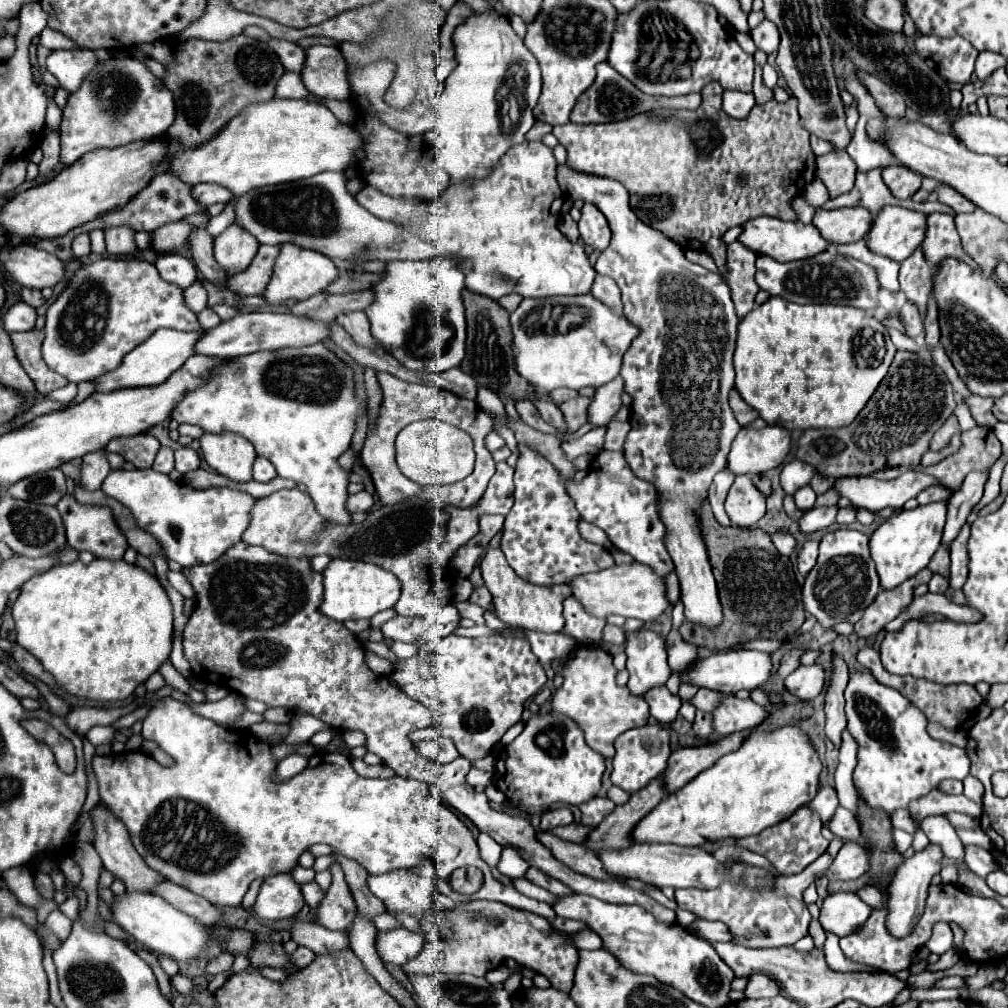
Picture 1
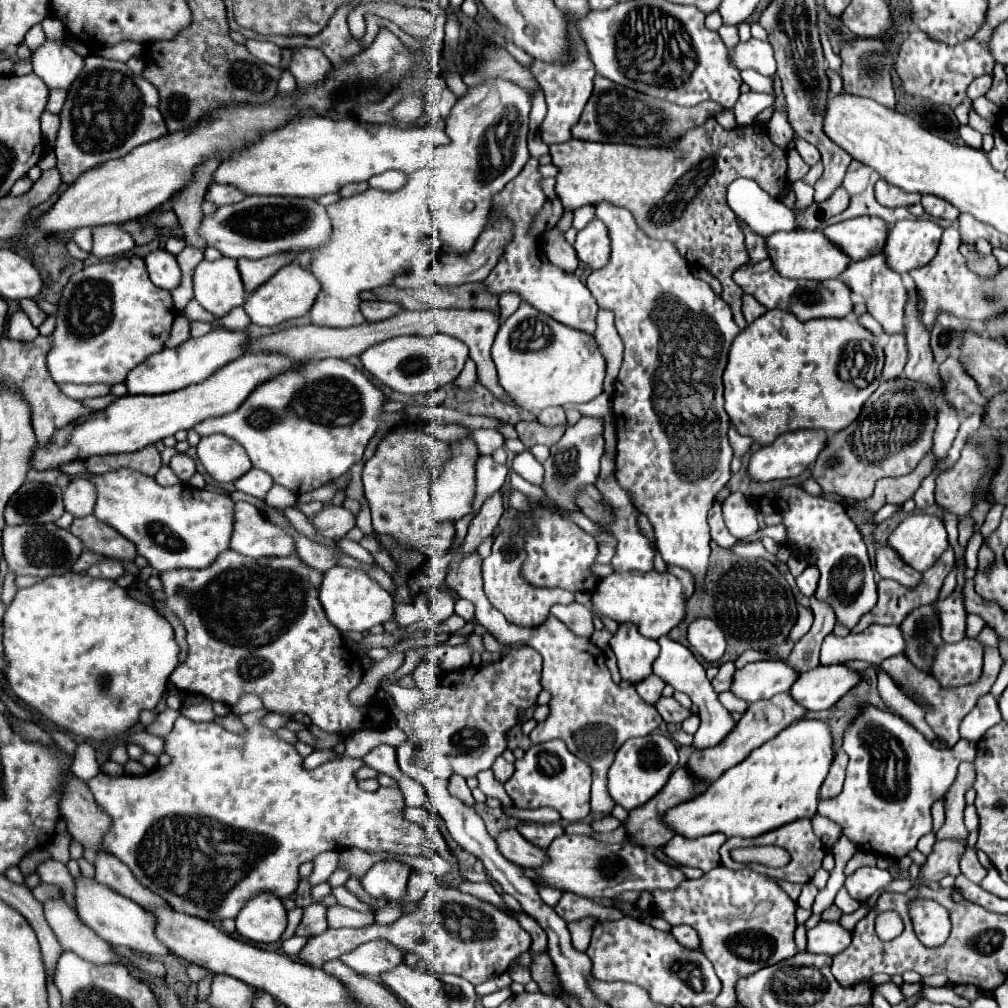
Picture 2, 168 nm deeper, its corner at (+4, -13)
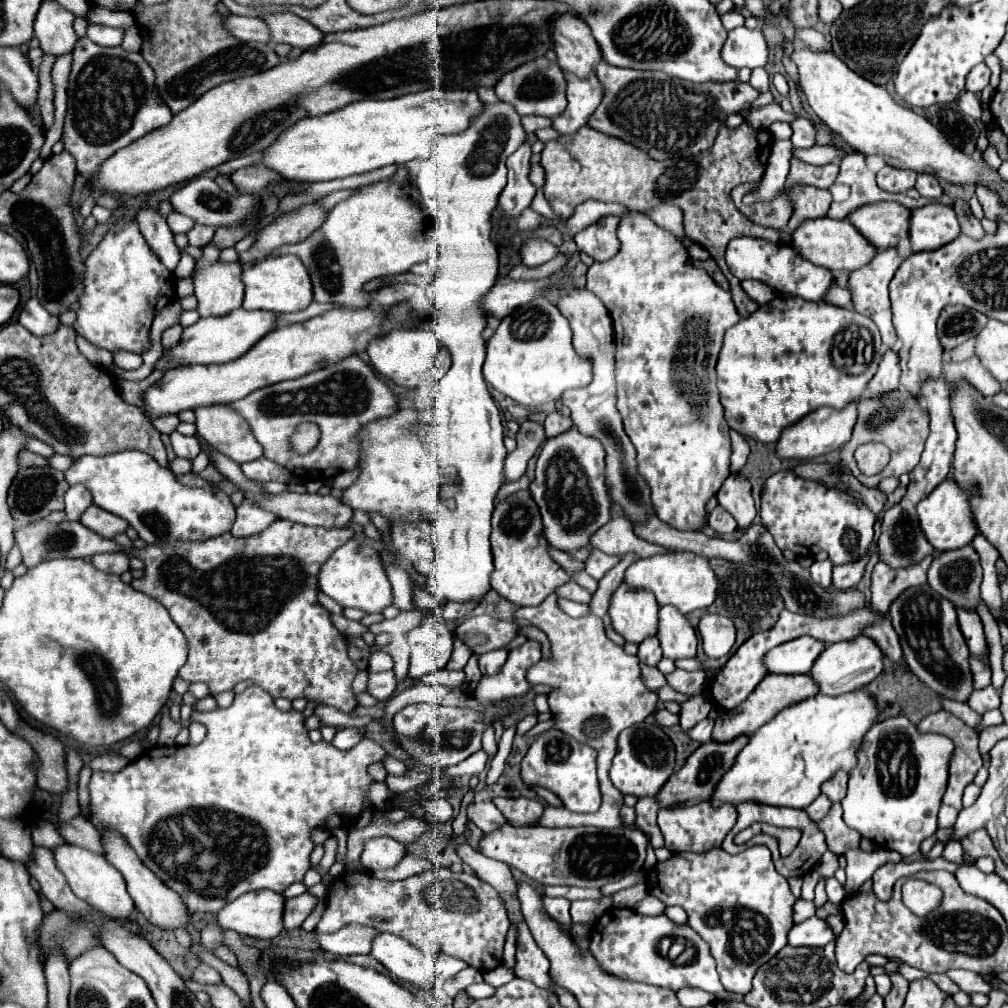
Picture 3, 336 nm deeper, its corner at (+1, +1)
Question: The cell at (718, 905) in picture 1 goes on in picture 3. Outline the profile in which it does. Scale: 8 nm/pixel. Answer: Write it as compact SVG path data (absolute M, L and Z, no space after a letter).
M752 846L740 854L728 854L722 848L710 852L674 852L668 860L656 862L646 878L648 892L662 900L666 906L682 906L688 914L688 926L696 930L704 942L710 946L710 954L716 960L716 970L720 982L726 990L746 994L752 988L752 978L760 966L772 960L786 946L786 932L792 922L792 906L796 902L794 894L784 876L778 876L770 850L766 846Z

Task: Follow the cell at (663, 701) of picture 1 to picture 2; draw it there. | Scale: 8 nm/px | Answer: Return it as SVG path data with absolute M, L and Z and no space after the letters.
M651 676L651 678L645 678L641 682L641 686L637 686L637 692L639 696L649 704L649 706L655 706L657 700L661 698L661 690L665 688L665 682L659 678L659 676Z

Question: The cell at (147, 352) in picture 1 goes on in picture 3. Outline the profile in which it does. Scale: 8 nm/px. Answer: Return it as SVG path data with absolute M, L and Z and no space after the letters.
M238 308L228 316L220 316L220 318L202 318L196 324L184 328L184 342L166 354L170 354L182 364L230 362L244 356L258 340L262 340L268 332L272 332L276 328L276 322L278 322L278 316L274 312L266 312L266 310L248 312L244 308Z

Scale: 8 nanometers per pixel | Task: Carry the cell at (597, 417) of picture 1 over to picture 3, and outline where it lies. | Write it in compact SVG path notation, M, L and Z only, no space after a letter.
M572 428L562 436L556 436L554 440L546 440L540 458L536 462L536 478L530 484L530 492L536 504L540 506L542 520L544 520L544 534L550 546L554 546L556 550L564 550L568 554L586 548L590 544L590 536L612 518L612 502L608 498L606 484L604 484L602 444L598 444L598 440L590 440L588 436L582 436L576 428Z

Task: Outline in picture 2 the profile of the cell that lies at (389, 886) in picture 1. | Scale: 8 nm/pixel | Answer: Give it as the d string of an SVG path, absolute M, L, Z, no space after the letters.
M377 862L373 868L363 876L361 884L367 894L373 898L385 900L401 900L407 894L407 880L411 868L399 862Z

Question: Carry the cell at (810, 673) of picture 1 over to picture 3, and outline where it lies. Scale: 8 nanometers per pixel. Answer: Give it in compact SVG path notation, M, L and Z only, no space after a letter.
M856 636L854 640L842 640L842 642L830 644L826 652L818 656L818 664L814 664L814 668L810 670L810 676L814 676L814 680L820 684L820 690L824 694L838 696L870 684L884 668L882 658L884 654L874 640L870 640L868 636Z

